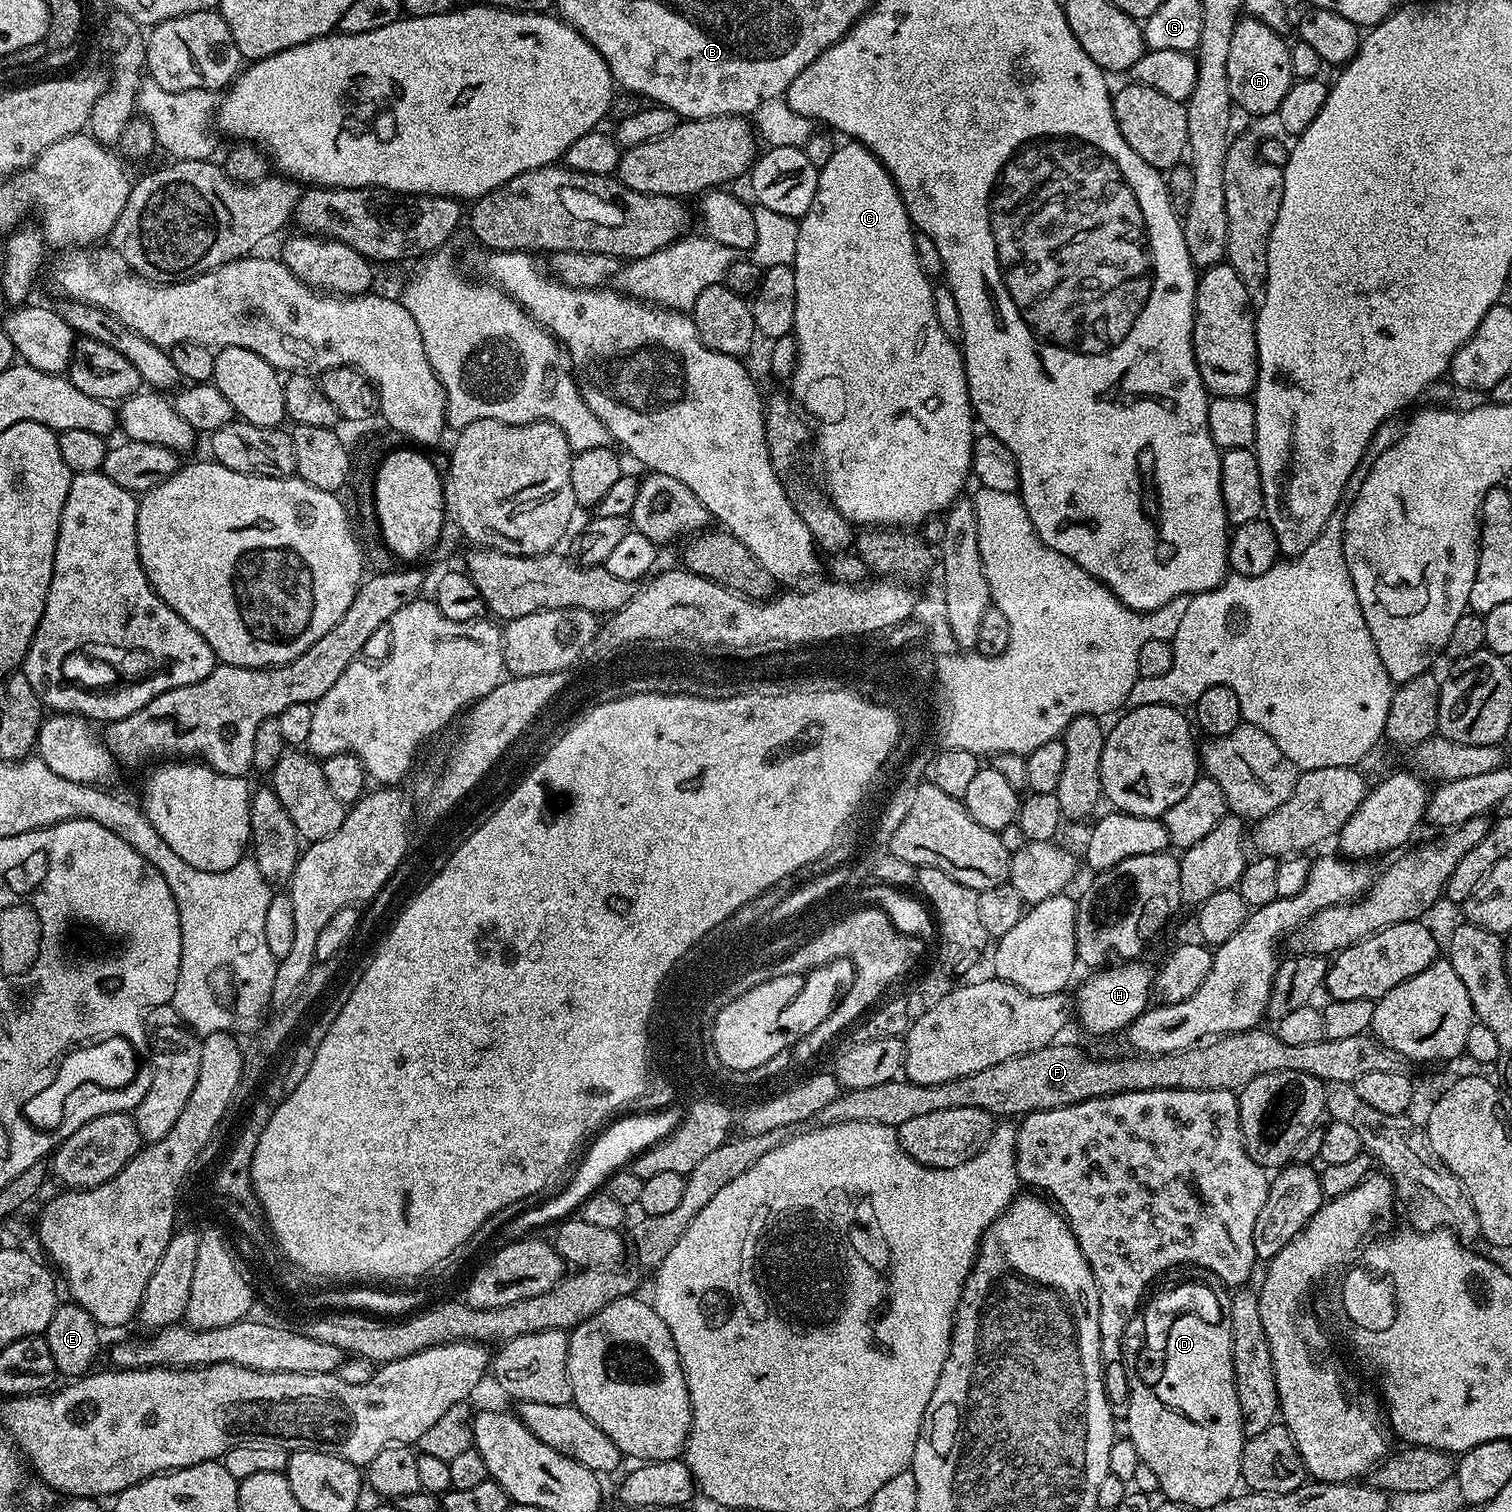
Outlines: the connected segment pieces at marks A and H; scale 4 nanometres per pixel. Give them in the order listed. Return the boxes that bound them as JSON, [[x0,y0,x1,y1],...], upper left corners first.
[[1226,15,1294,116],[1074,962,1154,1036]]

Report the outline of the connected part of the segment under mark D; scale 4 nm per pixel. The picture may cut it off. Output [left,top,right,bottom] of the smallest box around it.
[1124,1280,1244,1510]

